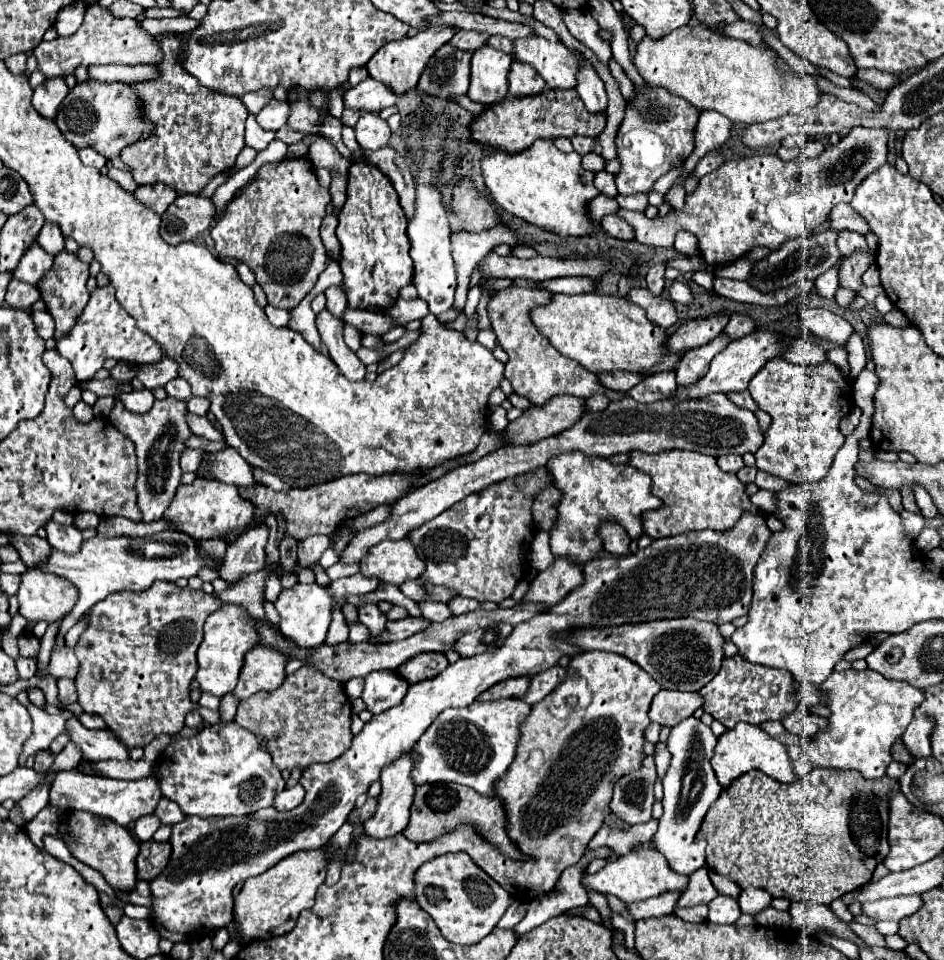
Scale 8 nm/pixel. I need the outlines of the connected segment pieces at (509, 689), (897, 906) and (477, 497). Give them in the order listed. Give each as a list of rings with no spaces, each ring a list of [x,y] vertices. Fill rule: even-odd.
[[[516,676],[502,680],[488,688],[484,694],[480,694],[478,700],[500,700],[500,698],[522,698],[524,692],[528,692],[530,678],[528,676]]]
[[[896,896],[874,902],[864,902],[862,912],[872,920],[900,920],[920,908],[920,896]]]
[[[542,466],[528,474],[518,474],[508,482],[496,482],[482,492],[474,492],[440,516],[412,530],[408,536],[416,546],[418,558],[426,564],[420,582],[444,586],[480,602],[502,602],[504,598],[510,598],[514,586],[526,574],[526,554],[536,536],[532,504],[536,496],[552,484],[552,472]]]

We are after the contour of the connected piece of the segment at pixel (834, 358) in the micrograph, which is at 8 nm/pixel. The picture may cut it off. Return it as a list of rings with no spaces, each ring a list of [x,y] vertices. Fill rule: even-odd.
[[[837,347],[826,353],[826,358],[828,361],[840,366],[842,368],[842,373],[846,379],[850,379],[849,372],[850,366],[847,360],[847,352],[844,348]]]

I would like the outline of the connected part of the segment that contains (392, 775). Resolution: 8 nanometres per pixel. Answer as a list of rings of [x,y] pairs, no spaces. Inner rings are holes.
[[[408,752],[404,758],[400,758],[400,762],[384,768],[384,774],[380,778],[380,806],[376,814],[364,822],[364,834],[384,840],[406,828],[414,796],[414,782],[410,780],[412,766],[414,756]]]

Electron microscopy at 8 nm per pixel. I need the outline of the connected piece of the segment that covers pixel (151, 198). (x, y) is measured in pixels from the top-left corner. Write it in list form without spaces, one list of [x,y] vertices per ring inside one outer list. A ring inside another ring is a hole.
[[[138,186],[134,190],[134,198],[138,202],[142,202],[144,206],[148,206],[150,210],[154,210],[156,214],[164,214],[166,208],[176,200],[178,192],[168,188],[168,186]]]

